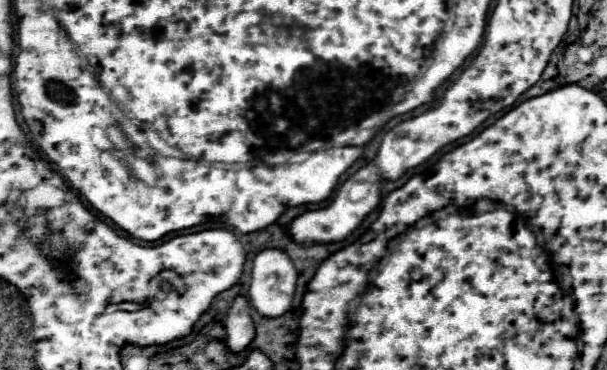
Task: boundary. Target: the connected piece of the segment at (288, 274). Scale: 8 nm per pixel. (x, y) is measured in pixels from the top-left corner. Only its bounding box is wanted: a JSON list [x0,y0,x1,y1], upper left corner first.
[248,249,296,317]

